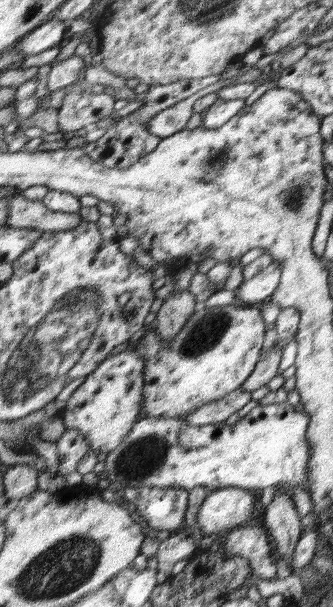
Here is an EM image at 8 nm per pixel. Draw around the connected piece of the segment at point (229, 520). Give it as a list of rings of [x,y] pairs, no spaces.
[[[219,488],[208,491],[197,511],[197,525],[204,535],[237,527],[253,519],[253,490]]]

